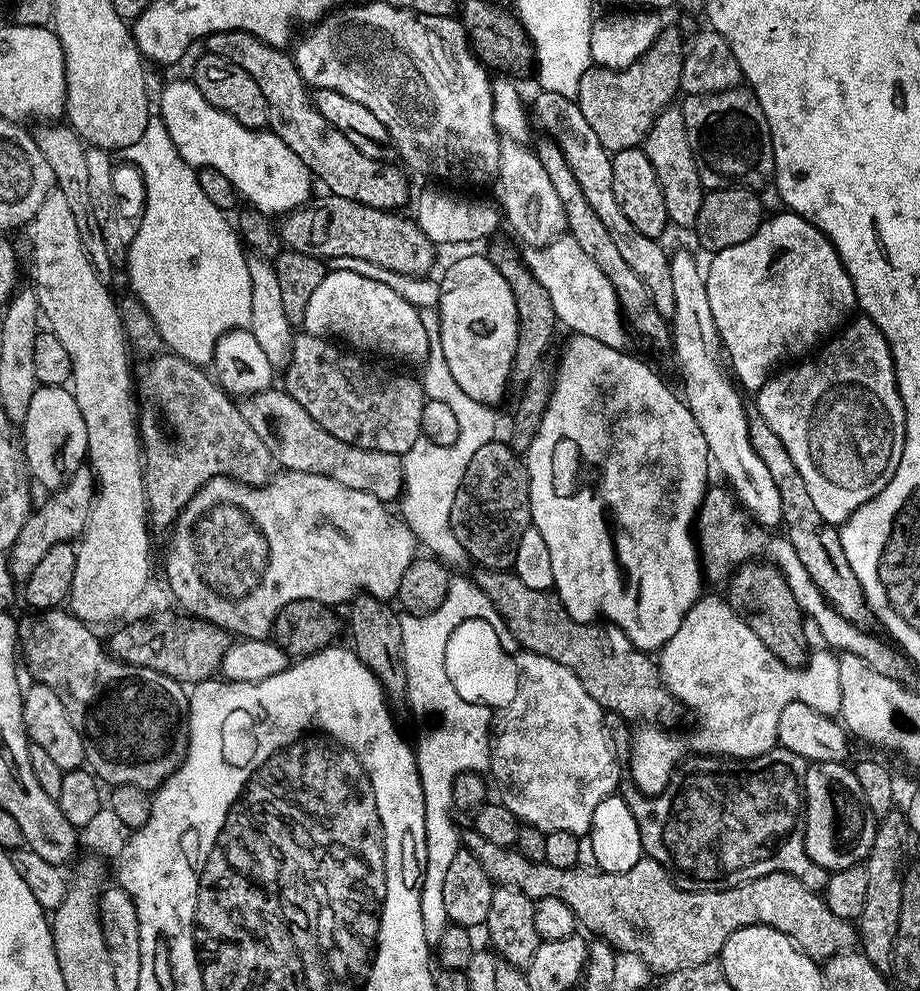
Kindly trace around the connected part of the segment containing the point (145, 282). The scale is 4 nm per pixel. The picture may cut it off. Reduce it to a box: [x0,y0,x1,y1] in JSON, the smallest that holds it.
[119,119,250,365]

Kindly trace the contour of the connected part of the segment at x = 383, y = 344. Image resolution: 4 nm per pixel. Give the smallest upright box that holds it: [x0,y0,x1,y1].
[302,268,428,366]

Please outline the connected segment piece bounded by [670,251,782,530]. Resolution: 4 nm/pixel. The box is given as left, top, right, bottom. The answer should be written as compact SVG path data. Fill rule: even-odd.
M673 251L670 256L670 279L674 281L674 314L670 318L670 348L676 351L676 360L680 363L680 376L684 379L682 399L687 404L694 422L698 422L698 430L702 430L702 438L708 447L711 463L715 467L717 464L721 474L728 479L727 487L734 493L740 507L759 527L765 530L779 529L782 524L782 497L774 487L770 470L766 470L762 458L758 458L754 446L750 446L749 411L744 408L743 400L724 373L726 360L722 355L722 341L716 329L714 314L710 314L710 298L706 294L704 285L706 276L702 271L702 264L688 252Z

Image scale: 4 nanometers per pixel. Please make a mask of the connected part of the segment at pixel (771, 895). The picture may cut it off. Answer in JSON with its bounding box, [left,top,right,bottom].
[462,830,858,974]

